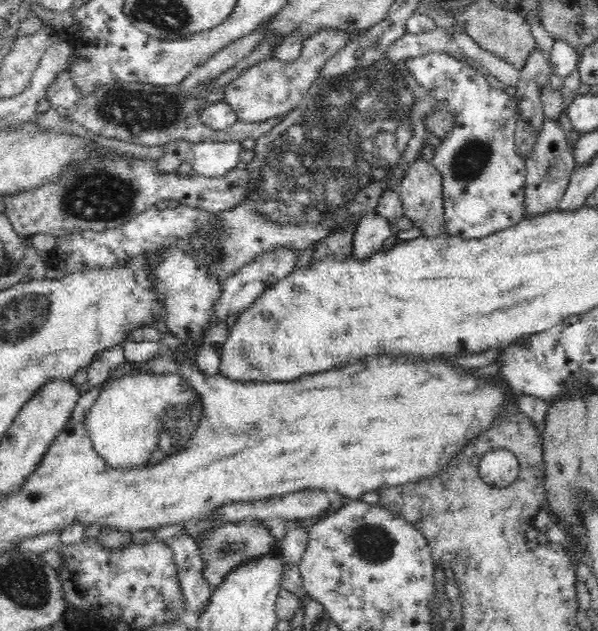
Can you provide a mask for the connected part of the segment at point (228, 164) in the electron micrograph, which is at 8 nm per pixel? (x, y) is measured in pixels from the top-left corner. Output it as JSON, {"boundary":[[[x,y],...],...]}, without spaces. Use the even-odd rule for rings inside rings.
{"boundary":[[[240,141],[202,142],[193,144],[193,173],[219,178],[236,168],[240,161]]]}

